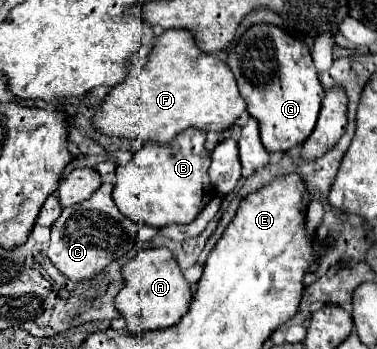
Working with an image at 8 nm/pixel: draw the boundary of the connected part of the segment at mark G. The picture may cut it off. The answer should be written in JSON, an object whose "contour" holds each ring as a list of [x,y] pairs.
{"contour":[[[254,25],[230,53],[228,65],[238,77],[240,95],[248,105],[248,113],[260,123],[262,145],[268,153],[286,153],[310,137],[320,113],[324,89],[304,43],[274,25]]]}

